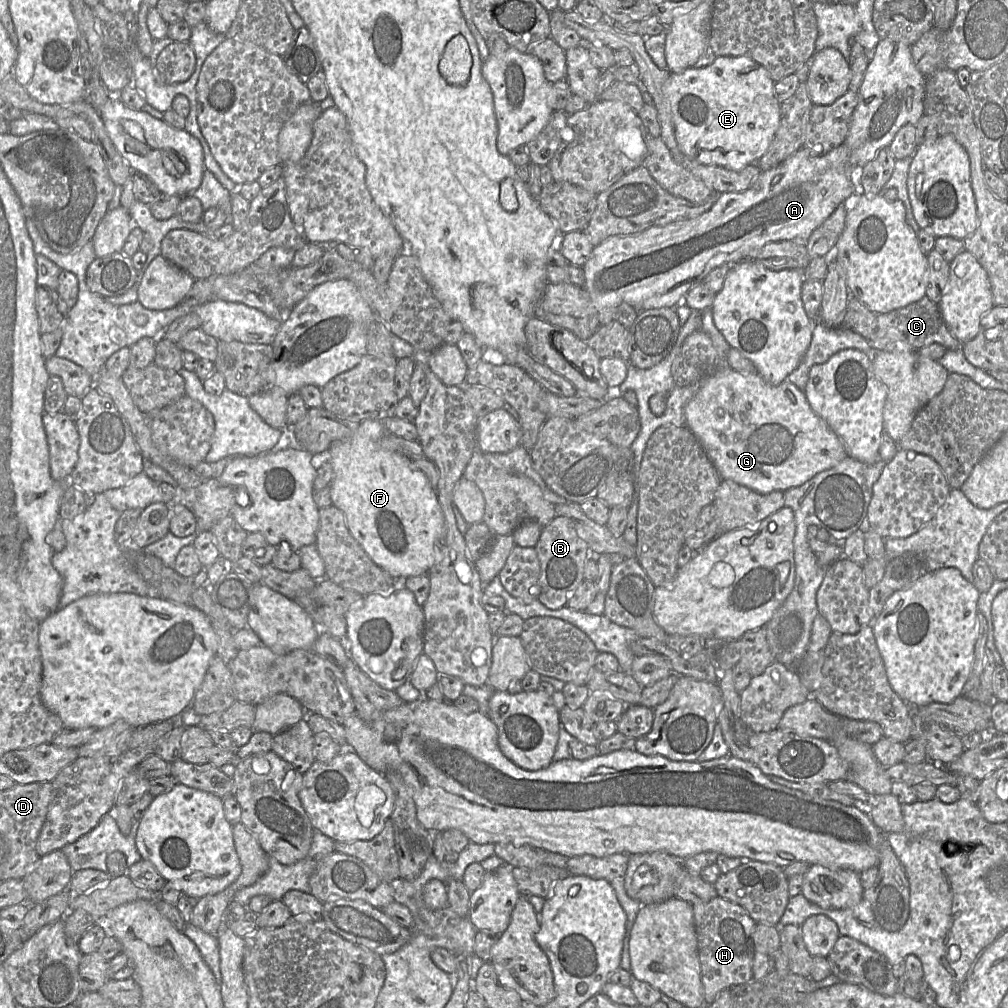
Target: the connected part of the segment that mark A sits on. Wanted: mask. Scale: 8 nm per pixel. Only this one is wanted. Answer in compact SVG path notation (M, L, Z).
M844 143L823 156L813 156L806 148L800 148L775 168L761 171L758 179L749 189L742 192L722 193L708 211L697 216L696 218L674 221L662 226L653 226L646 230L643 230L642 232L634 234L614 235L608 237L600 244L594 246L589 259L583 265L585 276L583 288L588 292L593 303L598 309L599 325L602 326L613 321L615 319L616 310L622 303L630 304L638 312L661 307L676 307L676 302L679 300L679 298L683 297L683 295L685 295L695 283L701 283L705 276L712 269L725 263L736 263L742 260L746 260L751 250L760 248L768 242L781 240L808 242L808 239L812 232L817 229L834 212L838 205L843 204L843 202L855 192L855 186L851 180L850 174L852 168L853 167L850 165L850 150Z

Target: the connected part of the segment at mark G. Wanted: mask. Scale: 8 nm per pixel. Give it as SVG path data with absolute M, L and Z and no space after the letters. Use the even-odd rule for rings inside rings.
M733 369L716 371L701 381L698 391L686 404L684 414L686 426L703 447L721 479L732 480L761 494L801 486L848 456L839 437L812 410L805 393L789 380L773 386L758 373Z

